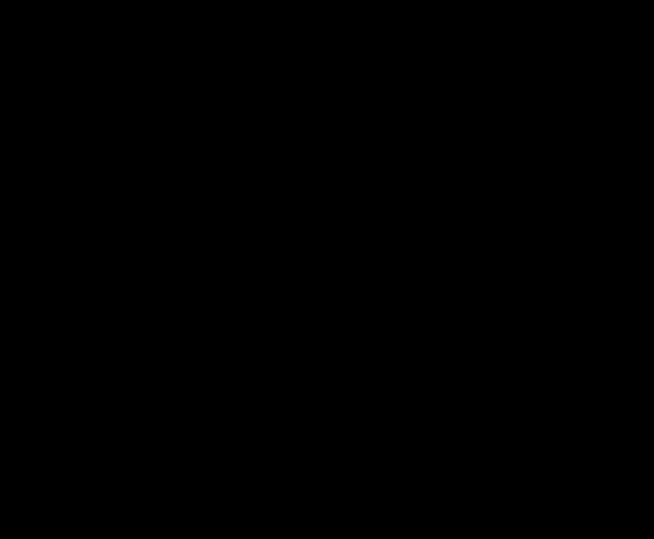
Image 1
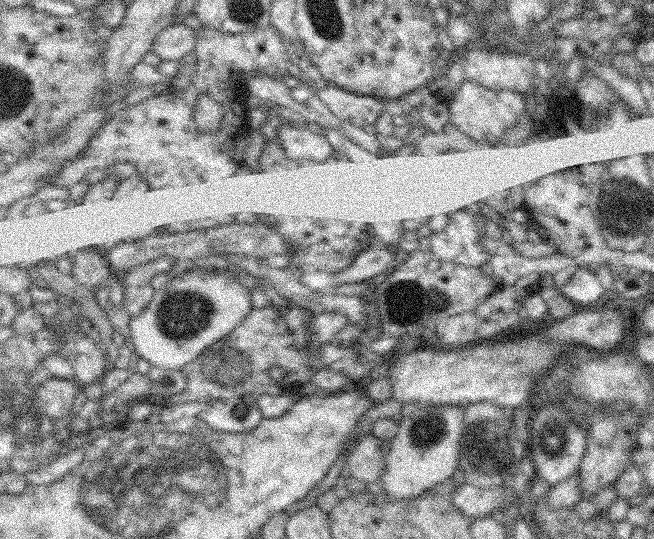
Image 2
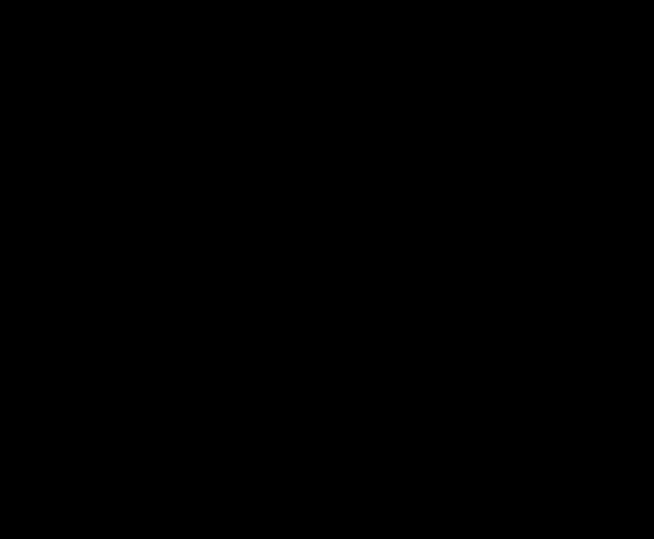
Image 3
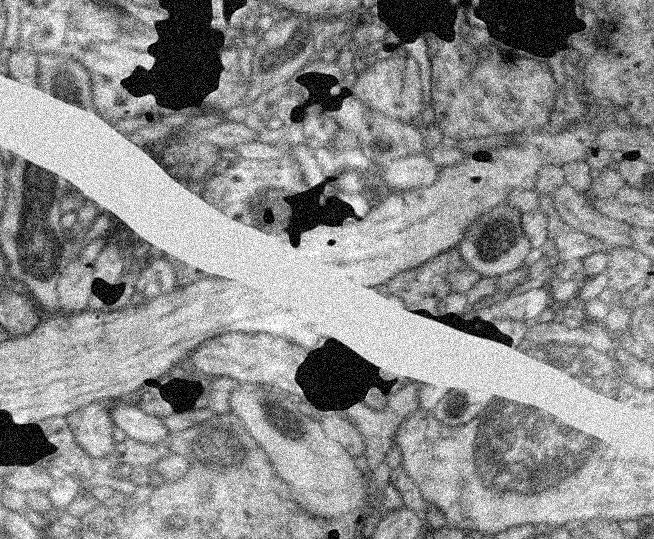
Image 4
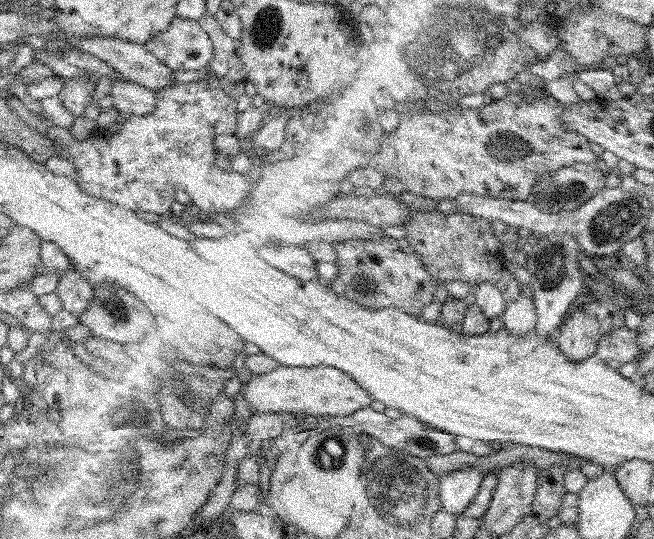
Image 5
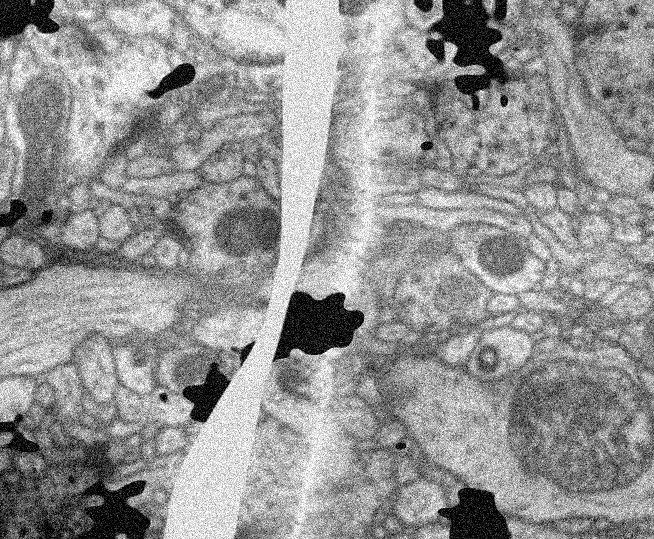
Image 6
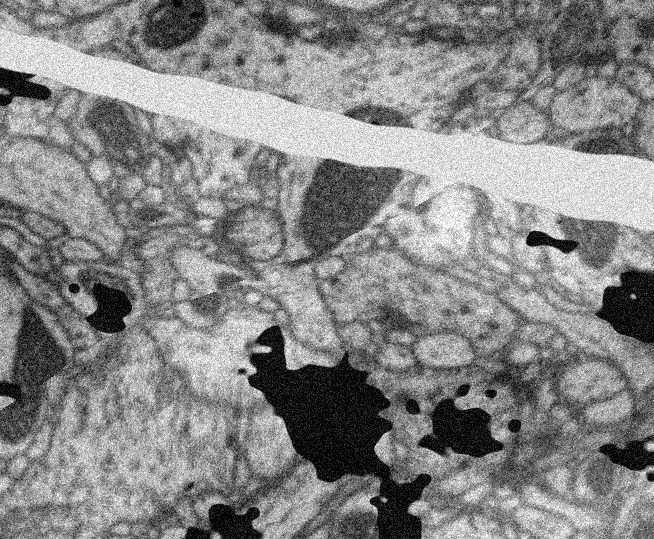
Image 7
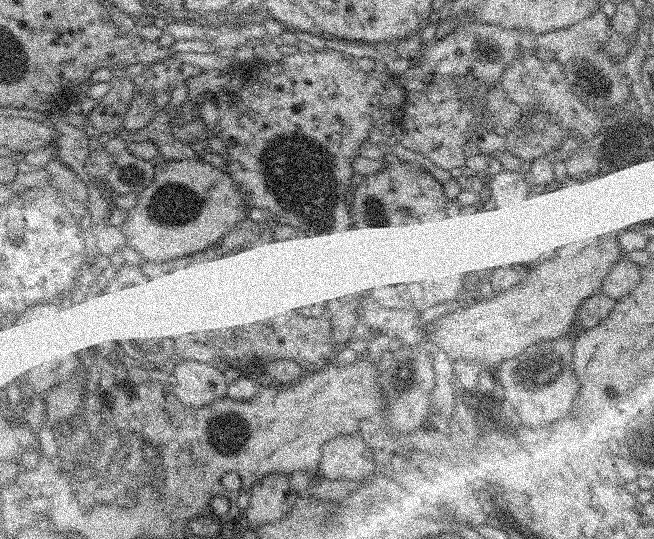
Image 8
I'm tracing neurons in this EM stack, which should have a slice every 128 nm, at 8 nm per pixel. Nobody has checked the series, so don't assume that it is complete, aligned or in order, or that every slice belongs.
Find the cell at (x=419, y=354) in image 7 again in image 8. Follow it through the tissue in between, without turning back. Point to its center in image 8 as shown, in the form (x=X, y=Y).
(x=196, y=385)

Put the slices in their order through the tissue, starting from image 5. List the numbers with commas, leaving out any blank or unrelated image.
5, 4, 6, 2, 8, 7

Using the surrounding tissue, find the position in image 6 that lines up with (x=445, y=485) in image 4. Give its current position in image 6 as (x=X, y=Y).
(x=480, y=463)

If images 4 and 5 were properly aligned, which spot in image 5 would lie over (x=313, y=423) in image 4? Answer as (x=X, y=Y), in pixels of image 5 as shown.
(x=318, y=437)

